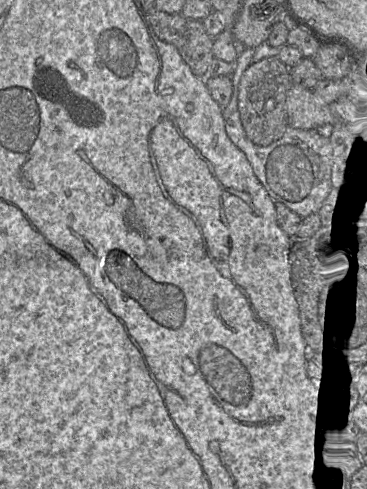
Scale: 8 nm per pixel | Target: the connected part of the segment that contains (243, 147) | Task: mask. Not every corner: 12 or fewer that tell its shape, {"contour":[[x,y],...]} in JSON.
{"contour":[[255,49],[234,63],[222,110],[227,136],[274,203],[302,219],[333,186],[335,150],[316,129],[288,127],[254,144],[238,86]]}

